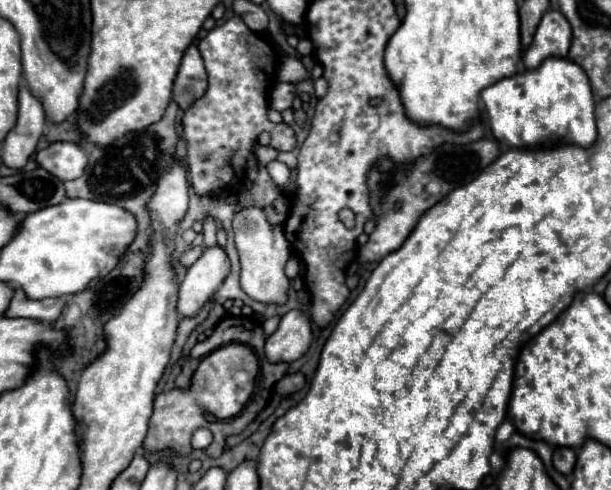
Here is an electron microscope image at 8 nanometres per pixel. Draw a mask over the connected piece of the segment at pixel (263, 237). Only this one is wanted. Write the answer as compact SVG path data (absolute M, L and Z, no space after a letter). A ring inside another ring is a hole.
M249 205L235 213L233 233L235 233L235 247L239 251L239 261L241 261L241 289L251 299L261 303L285 303L289 279L285 277L283 269L287 259L291 257L291 245L287 243L283 227L271 225L261 207Z

